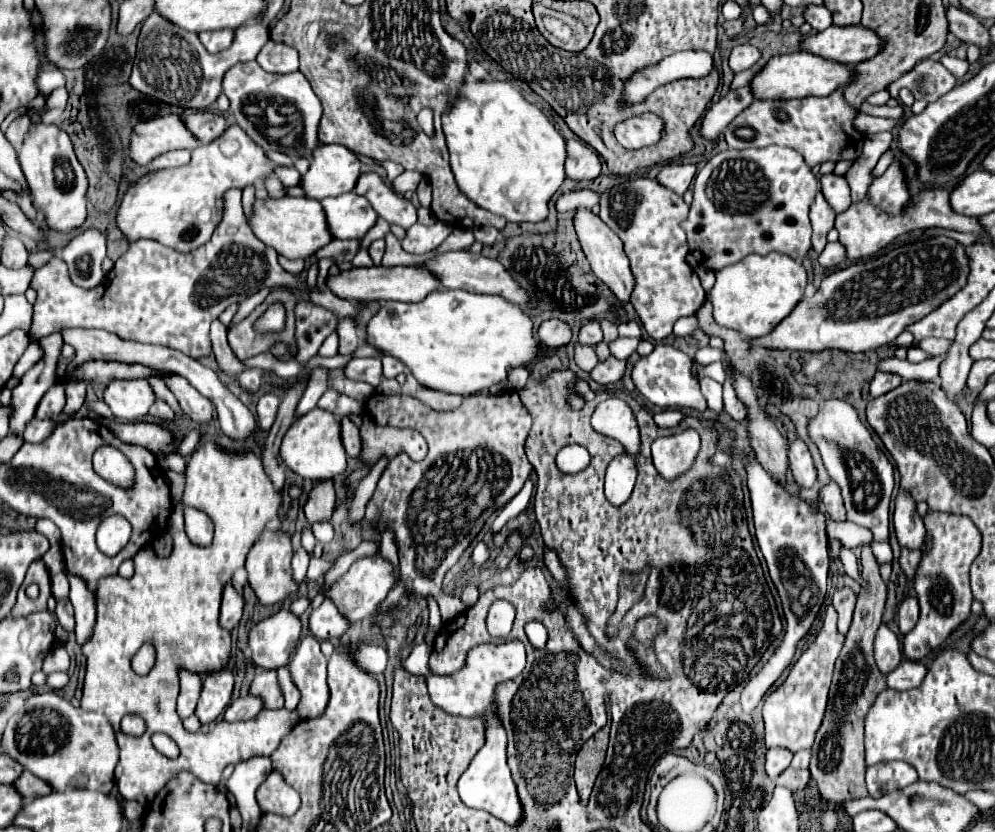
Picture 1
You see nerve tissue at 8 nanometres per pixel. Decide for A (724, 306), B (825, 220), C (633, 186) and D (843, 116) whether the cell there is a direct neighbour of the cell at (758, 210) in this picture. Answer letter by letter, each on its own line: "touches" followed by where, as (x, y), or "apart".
A: touches (760, 254)
B: touches (810, 221)
C: touches (684, 230)
D: touches (777, 145)

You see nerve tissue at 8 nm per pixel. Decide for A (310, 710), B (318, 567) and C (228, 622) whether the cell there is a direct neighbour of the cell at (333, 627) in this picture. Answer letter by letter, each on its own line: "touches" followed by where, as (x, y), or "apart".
A: touches (315, 637)
B: apart
C: apart

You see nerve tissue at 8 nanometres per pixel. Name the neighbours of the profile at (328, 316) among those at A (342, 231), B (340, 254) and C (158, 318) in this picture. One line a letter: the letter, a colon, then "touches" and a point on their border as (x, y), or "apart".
A: apart
B: apart
C: touches (325, 307)

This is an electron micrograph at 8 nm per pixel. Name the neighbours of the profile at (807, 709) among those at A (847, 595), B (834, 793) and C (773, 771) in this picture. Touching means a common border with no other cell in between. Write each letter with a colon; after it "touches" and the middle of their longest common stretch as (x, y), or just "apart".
A: touches (837, 621)
B: touches (828, 691)
C: touches (781, 748)

